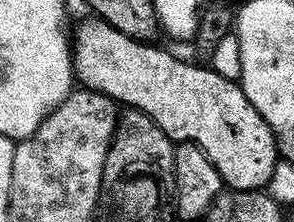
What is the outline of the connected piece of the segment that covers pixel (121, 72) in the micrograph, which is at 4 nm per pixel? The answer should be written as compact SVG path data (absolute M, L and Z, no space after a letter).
M89 17L78 28L72 31L72 58L77 82L87 91L99 91L107 95L119 105L143 111L173 141L194 143L204 153L208 153L208 161L216 165L223 184L232 191L256 191L265 188L270 180L272 169L278 164L278 143L274 139L272 129L256 113L252 101L242 92L241 86L233 79L226 79L206 65L194 61L185 63L177 59L170 51L162 47L153 47L150 41L133 39L120 29L108 25L102 19Z

